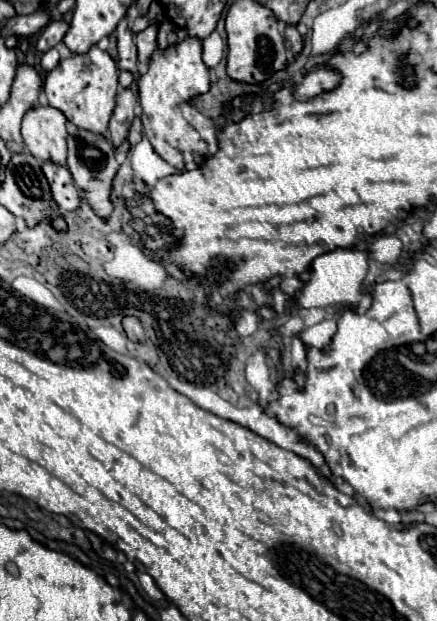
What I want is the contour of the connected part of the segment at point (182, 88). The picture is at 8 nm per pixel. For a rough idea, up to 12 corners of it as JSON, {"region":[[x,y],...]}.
{"region":[[202,43],[156,49],[138,79],[144,135],[184,169],[208,145],[178,109],[206,93]]}

